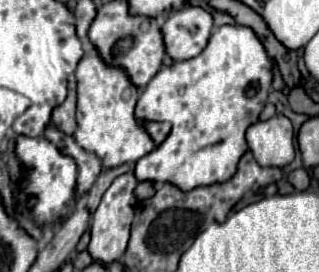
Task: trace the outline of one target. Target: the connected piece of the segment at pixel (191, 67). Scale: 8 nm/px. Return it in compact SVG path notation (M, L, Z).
M220 26L212 32L206 48L182 62L172 62L170 66L162 68L150 84L142 90L134 116L138 124L146 122L170 122L172 130L162 144L158 144L150 154L138 160L136 166L144 166L136 170L140 182L168 182L180 190L194 190L196 186L210 186L218 182L228 182L236 174L236 166L242 154L248 150L246 144L246 128L258 122L258 114L262 112L268 90L272 84L272 62L256 38L254 30L248 26Z

